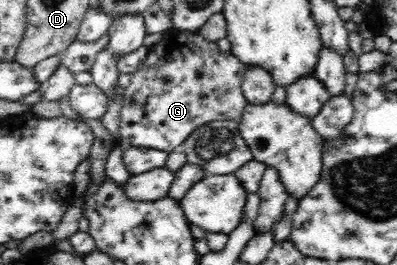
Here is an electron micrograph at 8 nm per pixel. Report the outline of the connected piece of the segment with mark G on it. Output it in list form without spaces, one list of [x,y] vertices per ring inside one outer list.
[[[171,29],[161,42],[152,46],[144,68],[133,73],[130,85],[123,91],[123,105],[120,115],[120,136],[123,146],[130,145],[162,152],[174,152],[188,135],[214,121],[236,121],[244,113],[247,102],[242,94],[241,81],[247,70],[229,51],[219,52],[216,43],[210,43],[197,35],[197,31],[176,31]]]

